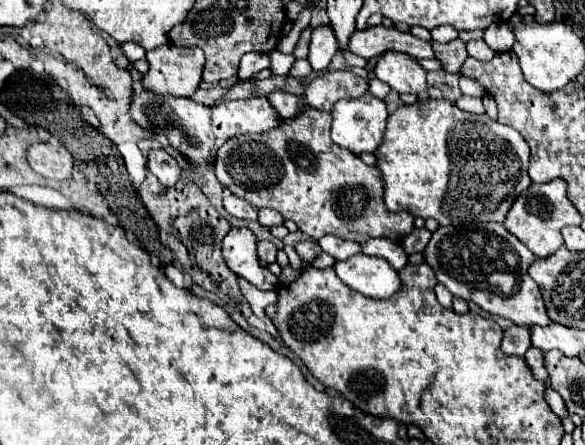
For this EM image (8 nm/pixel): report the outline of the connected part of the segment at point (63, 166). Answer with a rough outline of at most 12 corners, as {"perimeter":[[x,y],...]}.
{"perimeter":[[55,137],[29,145],[39,175],[69,179],[71,153]]}

